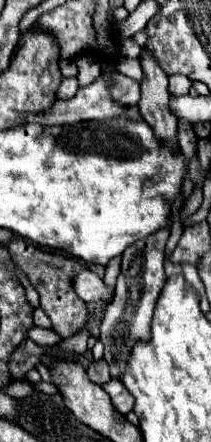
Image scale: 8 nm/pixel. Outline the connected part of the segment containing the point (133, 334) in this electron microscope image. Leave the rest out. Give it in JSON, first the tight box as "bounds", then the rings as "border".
{"bounds":[100,229,170,379],"border":[[[162,229],[144,241],[136,241],[122,255],[122,271],[116,283],[116,295],[108,303],[104,311],[104,319],[100,325],[100,341],[104,343],[104,361],[110,365],[110,377],[120,379],[126,363],[130,359],[132,347],[136,341],[150,339],[150,323],[152,313],[158,301],[158,295],[166,283],[164,275],[164,245],[170,231]]]}

